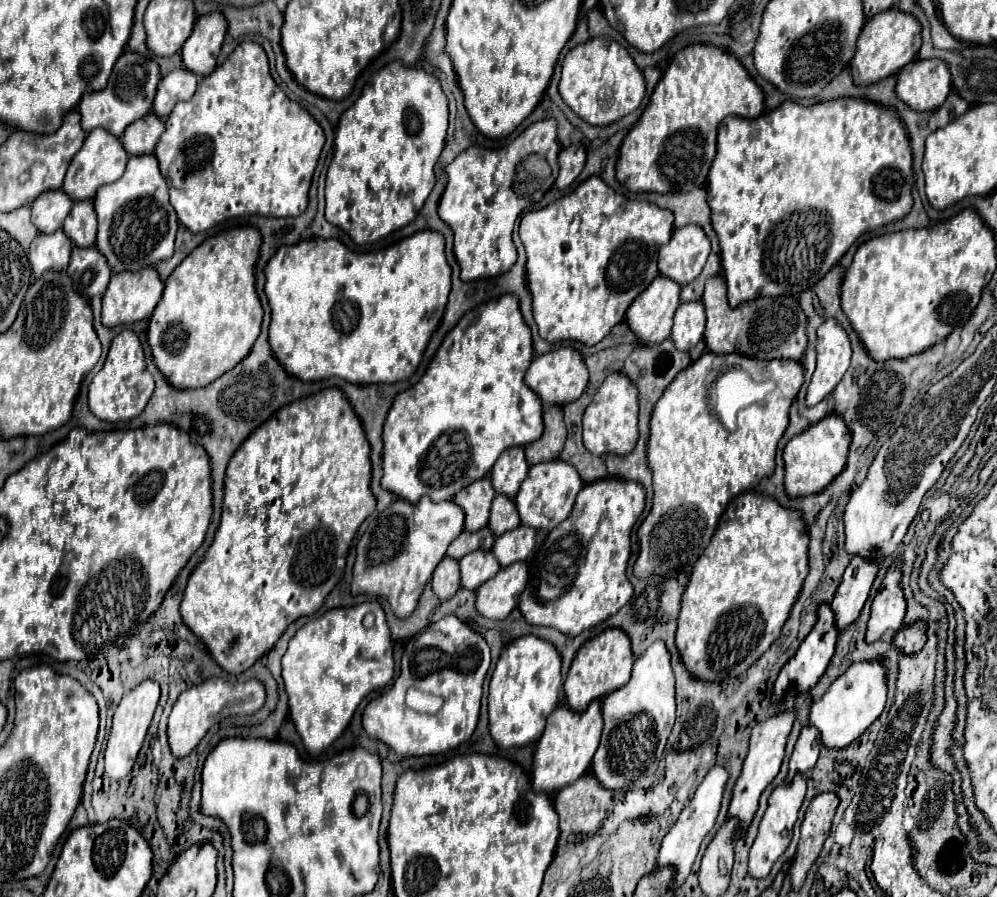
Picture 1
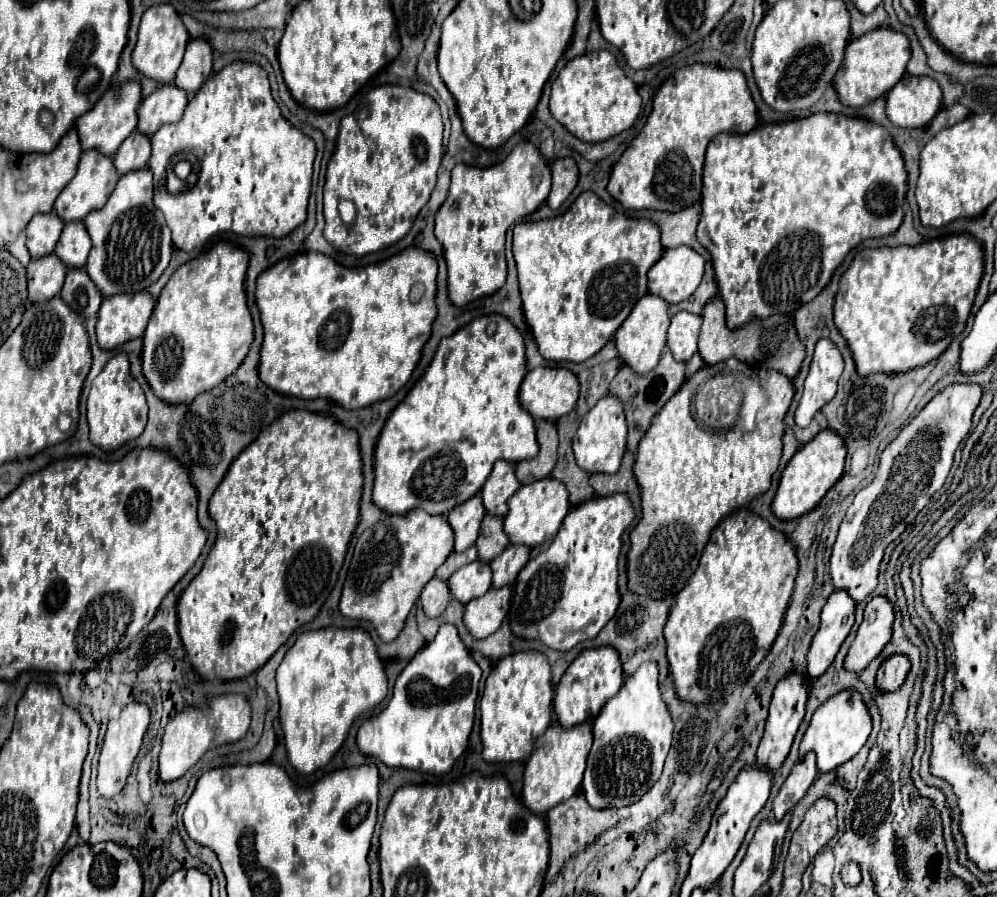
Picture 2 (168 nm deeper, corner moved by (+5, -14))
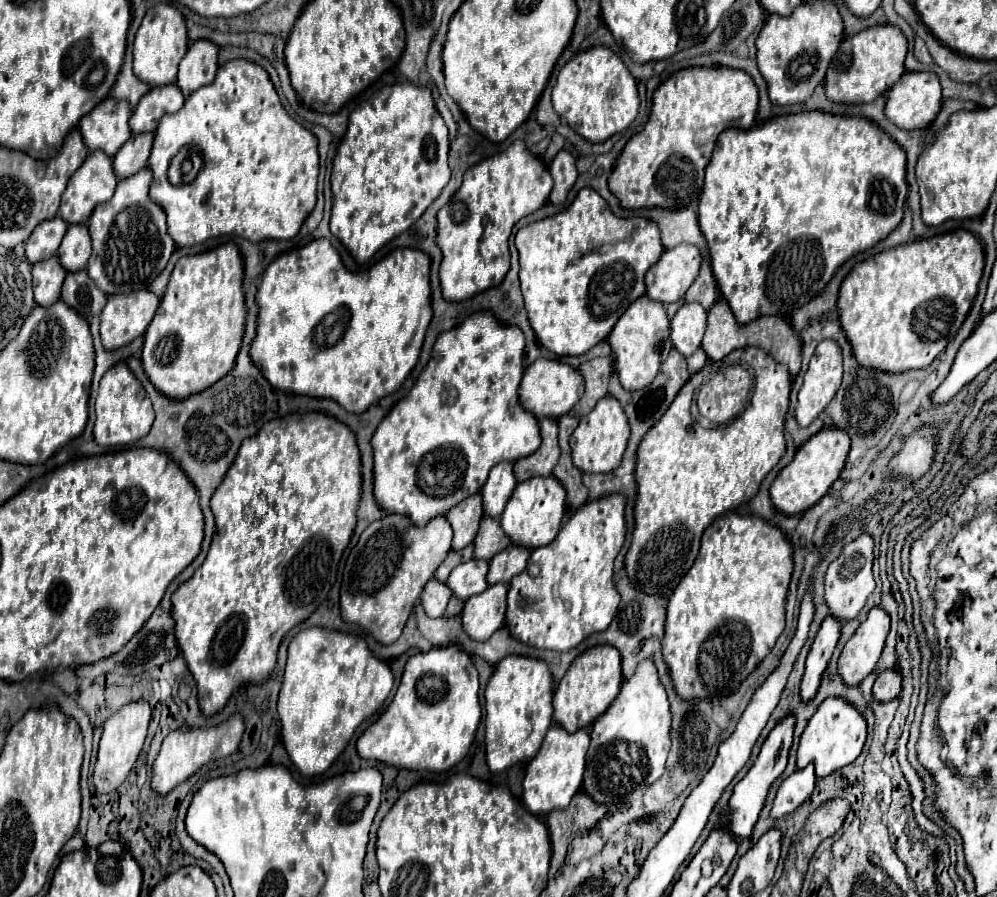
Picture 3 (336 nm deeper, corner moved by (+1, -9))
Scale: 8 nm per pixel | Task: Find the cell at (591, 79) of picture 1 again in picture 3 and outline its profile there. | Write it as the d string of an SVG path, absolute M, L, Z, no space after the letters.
M590 47L568 61L552 89L554 111L570 125L572 131L592 143L602 143L624 131L638 115L638 89L622 59L608 47Z

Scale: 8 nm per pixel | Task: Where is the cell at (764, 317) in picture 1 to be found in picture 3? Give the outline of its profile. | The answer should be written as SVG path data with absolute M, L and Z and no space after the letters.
M718 299L714 303L714 307L708 311L708 329L706 329L706 335L702 339L702 349L706 351L706 355L712 361L720 361L728 353L732 353L734 349L740 349L740 347L760 347L760 349L764 349L778 363L788 365L792 377L800 371L802 341L800 341L800 337L794 335L794 331L792 331L788 321L784 321L778 315L766 315L766 317L760 317L758 321L752 321L748 325L738 325L730 305L726 303L726 299Z

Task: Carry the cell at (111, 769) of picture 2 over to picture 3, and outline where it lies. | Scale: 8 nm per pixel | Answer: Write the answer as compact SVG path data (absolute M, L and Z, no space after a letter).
M148 701L128 703L120 711L116 711L112 717L106 719L104 731L100 737L98 759L96 759L96 767L94 767L94 775L92 775L98 793L112 793L124 783L124 779L128 777L130 769L134 767L134 763L142 751L146 731L148 731L148 721L150 721Z

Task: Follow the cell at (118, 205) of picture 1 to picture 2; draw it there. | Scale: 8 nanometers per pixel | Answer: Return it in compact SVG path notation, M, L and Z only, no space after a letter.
M148 168L134 170L118 180L102 210L92 210L84 218L84 226L92 238L86 270L104 296L146 290L162 276L170 262L174 250L170 228L166 226L162 212L154 206L152 194L152 172Z

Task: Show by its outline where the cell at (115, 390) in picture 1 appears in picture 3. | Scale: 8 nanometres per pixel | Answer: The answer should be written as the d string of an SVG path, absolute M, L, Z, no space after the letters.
M118 363L116 367L108 369L100 381L100 391L96 399L96 425L94 425L94 439L98 445L126 445L138 441L148 435L154 423L154 409L152 403L142 389L140 381L134 373L124 365Z

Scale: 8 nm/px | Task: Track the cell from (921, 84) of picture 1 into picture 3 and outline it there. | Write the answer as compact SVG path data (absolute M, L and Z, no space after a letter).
M904 73L888 91L884 113L900 129L928 127L942 107L942 87L936 73Z

